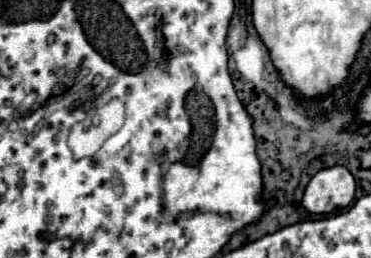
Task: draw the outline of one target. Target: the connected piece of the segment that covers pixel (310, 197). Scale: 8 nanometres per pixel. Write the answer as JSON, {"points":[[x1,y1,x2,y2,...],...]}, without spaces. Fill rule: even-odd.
{"points":[[331,166,325,170,319,170,311,182,305,188,303,194,303,206,311,212,311,214,329,214,337,208,347,208,355,198,355,178,353,174,345,168,345,166]]}

